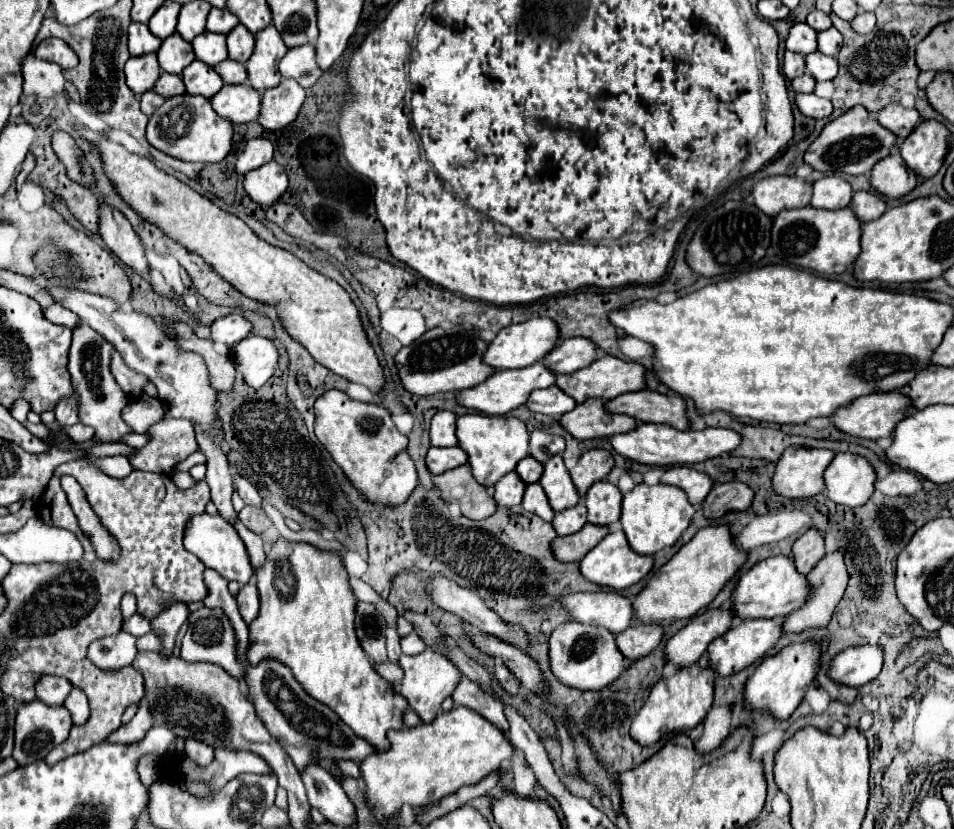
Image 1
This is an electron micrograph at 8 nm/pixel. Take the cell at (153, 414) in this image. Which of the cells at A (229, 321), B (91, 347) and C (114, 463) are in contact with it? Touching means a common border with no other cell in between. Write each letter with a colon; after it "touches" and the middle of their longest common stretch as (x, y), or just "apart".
A: apart
B: touches (123, 416)
C: apart

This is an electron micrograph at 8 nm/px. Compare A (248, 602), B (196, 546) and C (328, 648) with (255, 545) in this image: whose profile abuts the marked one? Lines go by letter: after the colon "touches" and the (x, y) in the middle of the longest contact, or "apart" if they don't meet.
A: apart
B: touches (244, 546)
C: touches (264, 558)

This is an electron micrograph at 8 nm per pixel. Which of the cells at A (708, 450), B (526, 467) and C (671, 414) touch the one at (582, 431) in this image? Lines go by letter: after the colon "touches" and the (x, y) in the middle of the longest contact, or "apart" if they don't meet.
A: touches (624, 433)
B: apart
C: touches (620, 413)

